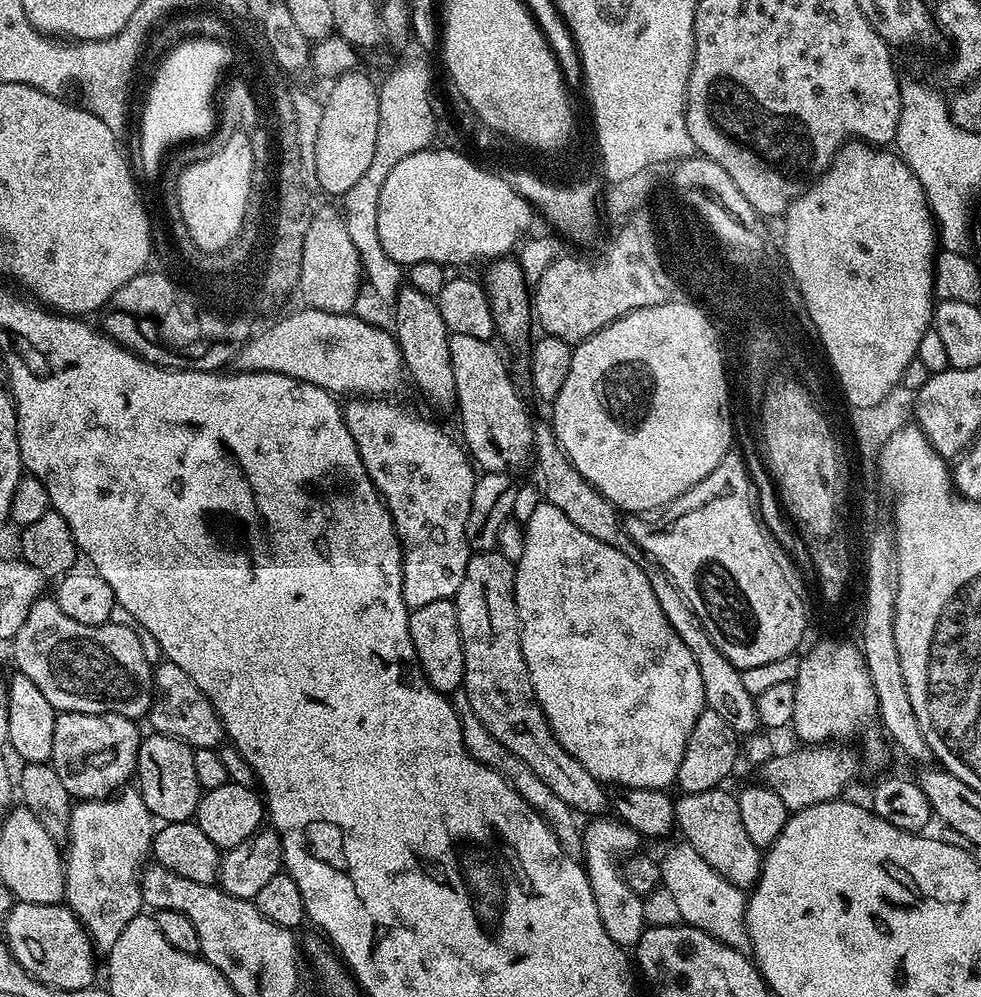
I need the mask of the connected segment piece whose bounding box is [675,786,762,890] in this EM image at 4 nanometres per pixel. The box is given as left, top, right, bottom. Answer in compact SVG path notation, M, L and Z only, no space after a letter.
M721 786L683 793L679 797L681 800L675 801L676 828L684 831L686 843L694 846L694 850L698 850L698 854L702 854L702 858L706 858L706 862L718 870L718 874L734 882L734 886L748 890L760 876L762 852L754 846L754 842L750 842L750 837L742 827L742 814L738 810L736 796L726 789Z

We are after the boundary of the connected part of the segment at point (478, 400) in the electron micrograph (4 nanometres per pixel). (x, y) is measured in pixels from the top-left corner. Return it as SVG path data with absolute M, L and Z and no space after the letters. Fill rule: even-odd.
M462 333L449 335L454 369L456 408L460 410L462 440L469 457L485 472L518 476L534 464L533 425L528 408L516 392L501 354L491 341Z

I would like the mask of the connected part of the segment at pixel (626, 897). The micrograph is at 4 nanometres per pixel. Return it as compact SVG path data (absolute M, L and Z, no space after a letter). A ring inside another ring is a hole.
M592 818L587 821L588 825L583 825L582 863L588 874L594 903L598 906L598 918L602 918L602 926L606 926L606 934L610 934L610 938L614 938L620 948L632 950L646 927L644 902L624 880L622 858L633 855L639 849L636 847L642 844L642 838L633 828L620 823L619 819L604 819Z

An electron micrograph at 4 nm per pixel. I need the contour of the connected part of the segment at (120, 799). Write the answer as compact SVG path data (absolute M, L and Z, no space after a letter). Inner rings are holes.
M128 786L115 793L111 798L102 800L82 800L72 805L70 830L66 841L64 862L64 900L67 907L82 922L92 939L95 951L107 954L118 942L118 934L135 916L141 915L144 899L140 893L140 873L145 867L152 850L154 817L152 811L142 802L139 791Z

